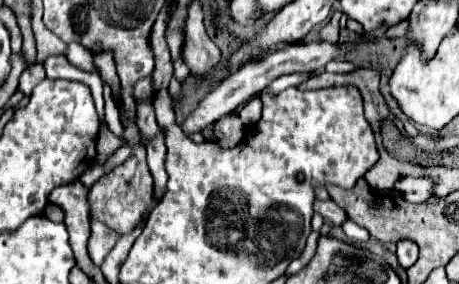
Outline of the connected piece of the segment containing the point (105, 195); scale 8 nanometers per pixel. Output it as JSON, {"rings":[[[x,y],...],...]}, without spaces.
{"rings":[[[127,123],[124,127],[123,138],[132,149],[132,155],[114,171],[110,171],[108,175],[100,177],[100,181],[96,181],[90,191],[88,191],[88,203],[90,203],[90,217],[98,219],[100,223],[104,223],[106,227],[118,231],[118,233],[128,233],[132,231],[146,207],[152,203],[152,195],[154,195],[154,185],[152,185],[152,175],[150,169],[146,165],[146,149],[142,145],[142,139],[139,128],[134,123]]]}

